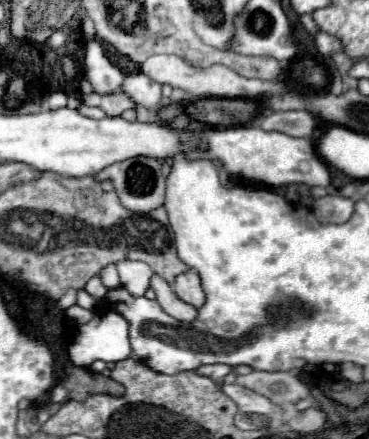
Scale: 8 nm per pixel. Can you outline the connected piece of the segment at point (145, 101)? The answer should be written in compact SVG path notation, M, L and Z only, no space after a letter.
M136 73L136 75L128 75L124 79L124 93L138 105L144 105L146 109L152 109L160 103L162 93L160 93L160 85L156 81L150 81L150 77L146 77L144 73Z

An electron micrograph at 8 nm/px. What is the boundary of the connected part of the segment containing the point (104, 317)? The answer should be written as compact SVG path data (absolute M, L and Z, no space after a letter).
M102 311L86 325L78 327L74 343L68 347L70 361L78 367L90 367L96 359L124 361L132 355L126 319L114 311Z

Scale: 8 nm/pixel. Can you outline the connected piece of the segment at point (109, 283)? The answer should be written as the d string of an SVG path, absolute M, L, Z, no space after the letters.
M106 265L102 267L100 271L100 281L106 289L116 289L120 285L120 279L118 279L118 271L116 271L116 265Z

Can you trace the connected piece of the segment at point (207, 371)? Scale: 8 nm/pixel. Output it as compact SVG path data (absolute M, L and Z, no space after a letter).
M202 365L196 369L196 373L210 377L212 381L222 381L222 377L228 375L230 371L232 371L232 367L228 367L228 365Z

